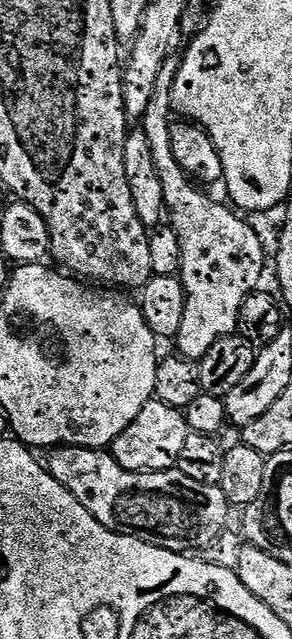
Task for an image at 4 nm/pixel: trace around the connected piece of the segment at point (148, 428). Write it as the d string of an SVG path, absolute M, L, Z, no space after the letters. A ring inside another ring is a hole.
M152 400L147 406L141 410L138 416L130 422L125 428L125 432L121 432L121 436L117 436L117 440L111 443L109 450L114 454L115 458L121 464L121 468L126 470L134 470L136 472L150 472L153 470L170 470L183 457L183 449L189 433L187 425L186 413L180 407L170 406L168 402Z

